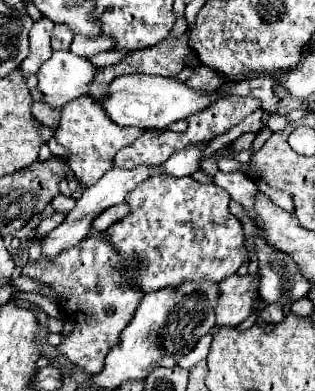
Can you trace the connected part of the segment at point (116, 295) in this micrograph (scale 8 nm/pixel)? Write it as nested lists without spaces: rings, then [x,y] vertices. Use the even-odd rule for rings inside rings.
[[[106,231],[82,239],[80,245],[66,249],[52,261],[40,257],[38,261],[28,261],[22,267],[22,275],[28,275],[30,279],[48,283],[52,287],[54,303],[70,321],[76,323],[76,329],[66,335],[62,345],[58,345],[58,351],[92,375],[100,373],[108,349],[120,341],[124,325],[132,321],[132,313],[144,297],[144,293],[140,293],[140,287],[134,285],[134,279],[128,279],[124,267],[138,269],[140,259],[120,257],[120,253],[116,253],[116,249],[112,249],[112,243],[106,239]]]

